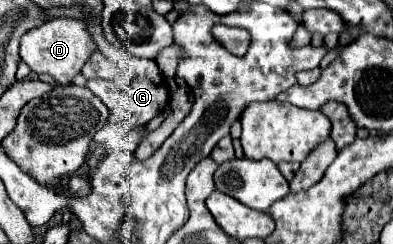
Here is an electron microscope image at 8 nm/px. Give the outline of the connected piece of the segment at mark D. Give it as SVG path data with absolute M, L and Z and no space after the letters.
M53 18L31 30L21 38L19 54L21 60L37 74L51 74L55 82L59 84L71 84L71 80L81 72L83 64L91 58L91 54L97 50L97 44L93 42L87 24L83 20L75 18Z

